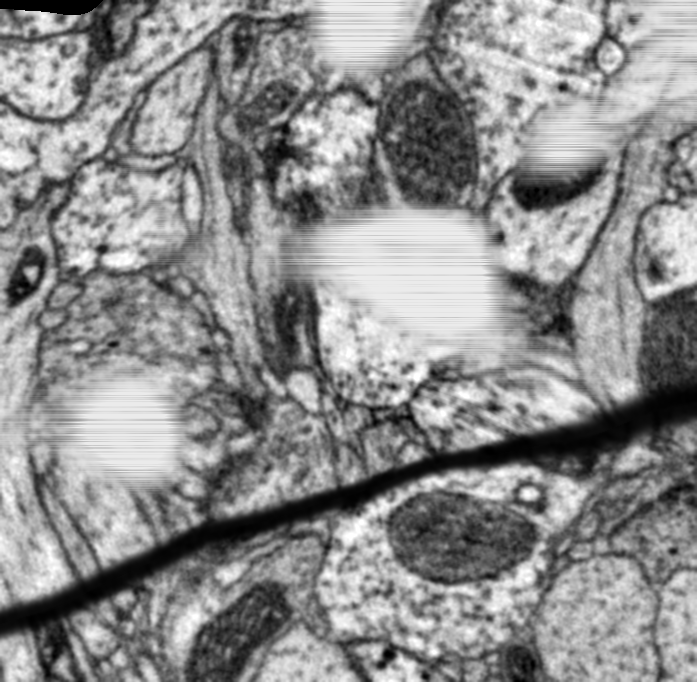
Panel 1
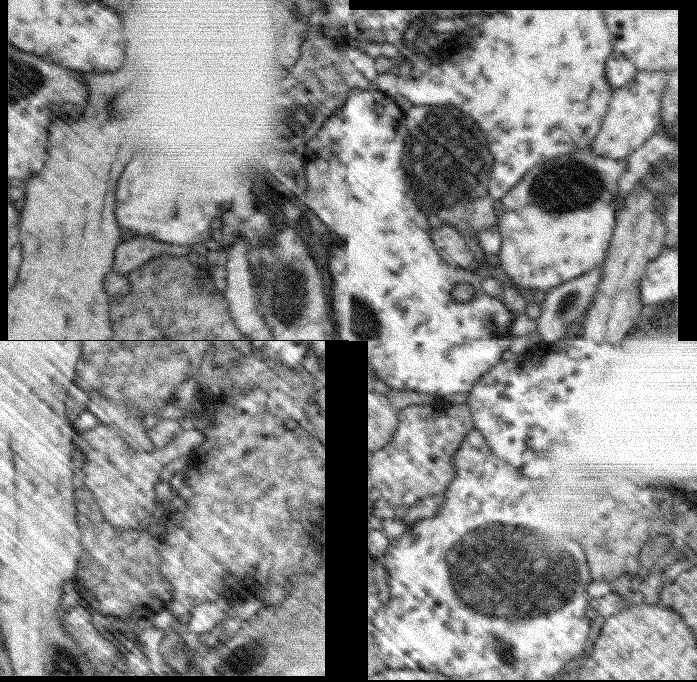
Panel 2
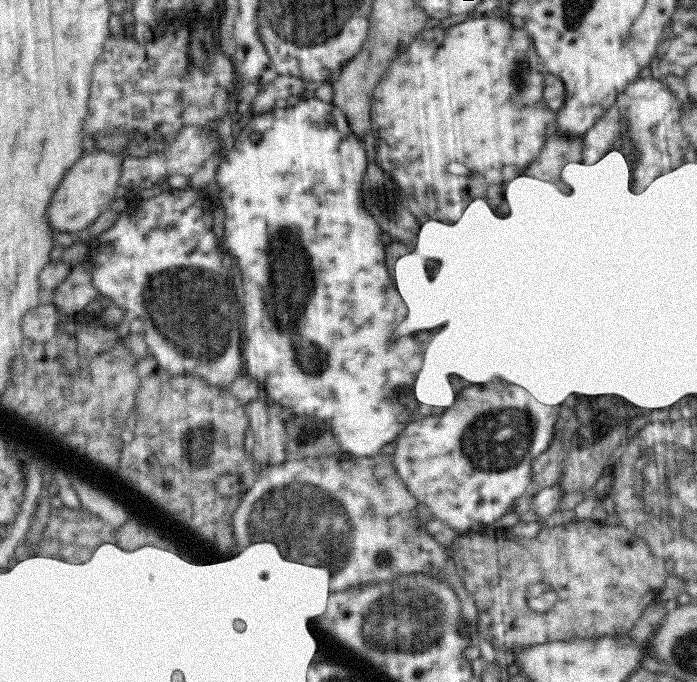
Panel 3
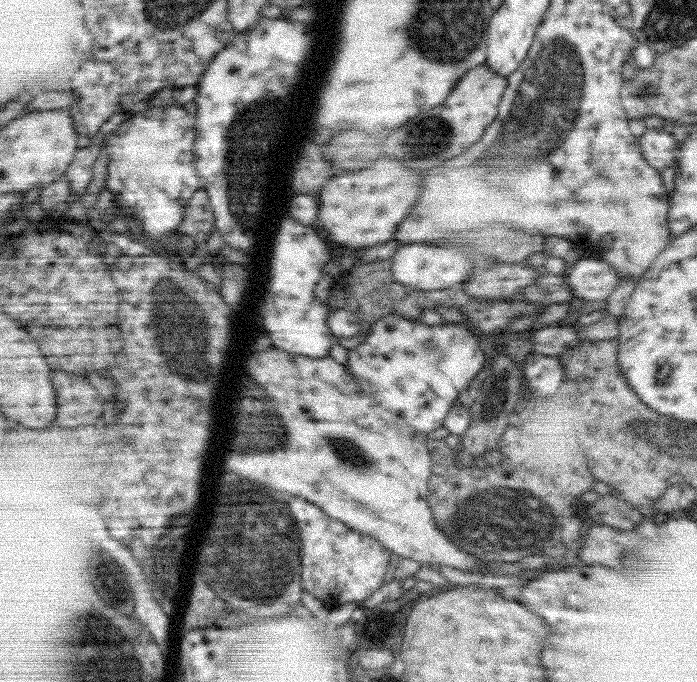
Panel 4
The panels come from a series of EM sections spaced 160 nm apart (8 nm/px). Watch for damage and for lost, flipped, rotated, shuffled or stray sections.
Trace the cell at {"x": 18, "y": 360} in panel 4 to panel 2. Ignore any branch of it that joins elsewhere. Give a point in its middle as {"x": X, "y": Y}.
{"x": 122, "y": 481}

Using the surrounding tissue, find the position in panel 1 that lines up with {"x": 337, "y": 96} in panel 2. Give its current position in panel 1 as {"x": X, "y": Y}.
{"x": 287, "y": 93}

